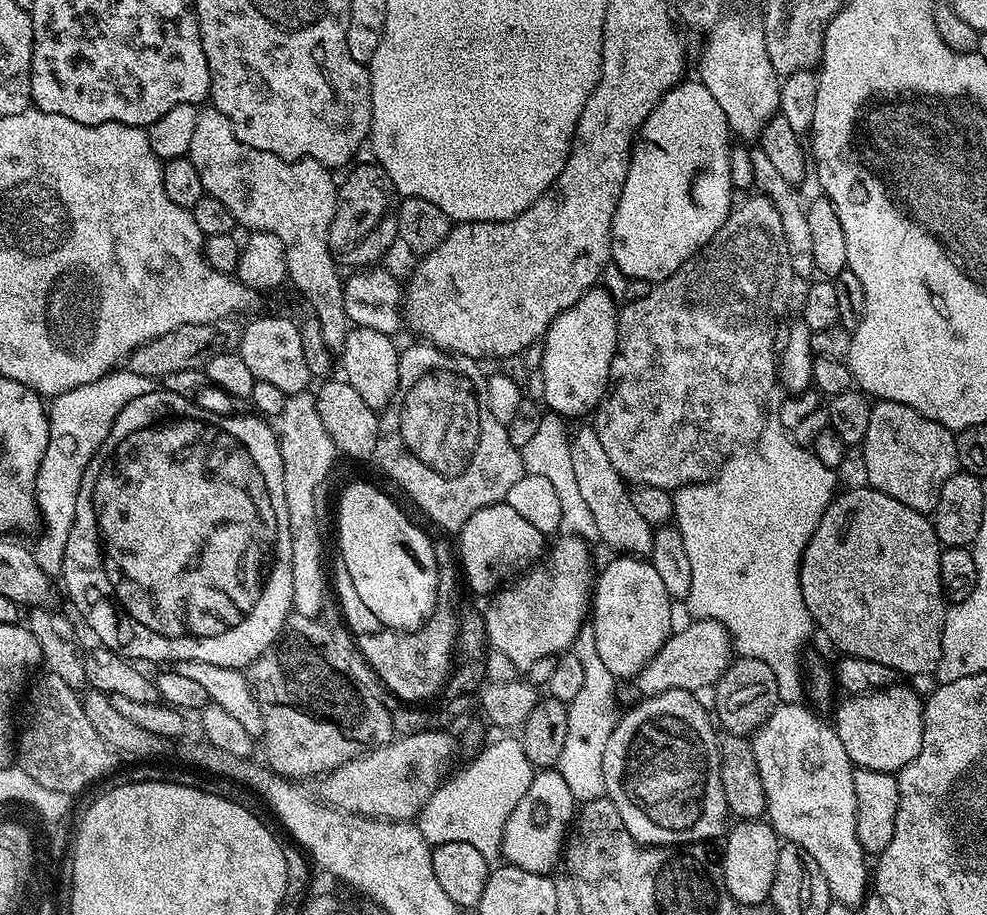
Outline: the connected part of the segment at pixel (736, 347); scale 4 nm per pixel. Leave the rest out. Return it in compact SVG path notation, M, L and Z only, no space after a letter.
M755 194L749 200L735 205L728 213L726 222L714 234L714 238L705 244L696 255L692 256L678 271L670 274L665 280L653 283L645 296L632 300L621 307L616 321L616 355L612 358L608 375L608 391L600 407L594 413L594 427L598 434L598 442L602 442L602 450L610 457L610 466L618 470L618 474L632 486L645 484L669 490L679 490L687 484L704 484L712 479L724 464L741 450L756 443L756 439L764 433L766 415L764 403L772 392L772 383L778 380L778 353L774 346L774 338L778 331L776 323L788 304L788 295L792 292L794 273L790 266L790 254L786 246L786 234L782 234L782 218L772 201L763 194Z

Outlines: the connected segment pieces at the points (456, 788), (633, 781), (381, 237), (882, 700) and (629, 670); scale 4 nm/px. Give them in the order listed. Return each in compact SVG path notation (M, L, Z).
M513 738L513 740L496 740L493 742L492 745L489 746L489 748L482 749L481 752L473 758L472 765L470 765L469 768L461 774L461 776L454 777L448 785L446 785L447 783L445 783L443 786L438 787L436 791L433 792L432 796L429 797L429 799L419 812L419 828L422 834L432 846L438 844L445 844L446 842L450 842L451 840L453 840L454 842L470 842L474 845L475 848L477 848L478 850L482 850L485 856L489 858L495 857L494 854L497 855L497 853L500 852L500 838L502 835L502 825L504 821L507 820L509 814L511 814L513 804L517 804L517 802L522 798L522 794L525 792L525 790L527 790L528 781L532 779L533 775L534 767L532 766L530 761L525 758L523 754L523 746L520 744L519 739Z
M675 688L669 692L663 692L657 696L650 696L641 699L640 704L636 704L628 713L621 715L616 721L616 729L610 734L610 738L606 742L606 754L602 758L602 770L604 771L604 790L607 799L614 802L614 806L618 810L618 814L622 814L622 822L626 826L626 830L630 830L630 834L634 839L640 841L645 846L683 846L685 844L698 844L701 842L709 842L715 836L723 837L726 832L724 823L730 820L728 811L728 803L724 797L722 790L722 778L720 777L720 745L718 743L718 732L714 727L713 717L710 715L709 709L703 708L696 701L697 697L693 693Z
M356 164L353 169L352 173L349 171L345 175L336 193L336 209L328 231L328 249L332 252L337 265L344 267L345 264L346 267L352 268L348 270L364 270L380 262L380 259L391 250L392 243L394 245L397 243L396 205L398 193L390 174L386 174L386 170L379 164Z
M897 682L891 688L873 690L866 696L853 696L845 699L845 704L836 712L834 727L848 759L856 768L869 768L879 772L899 773L922 750L922 734L924 733L924 705L921 697L916 697L912 688L903 688Z
M617 555L594 580L594 595L590 600L590 626L598 646L598 658L610 674L618 678L634 678L658 654L673 631L674 601L666 594L658 570L644 558Z

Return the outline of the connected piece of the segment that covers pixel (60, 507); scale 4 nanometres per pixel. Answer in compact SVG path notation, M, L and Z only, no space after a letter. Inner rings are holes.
M113 370L101 380L78 386L51 401L48 445L36 479L36 505L40 507L44 533L41 534L40 541L34 544L38 566L42 566L48 576L59 577L64 567L64 551L70 530L74 526L78 490L82 486L82 474L86 466L106 442L118 414L122 414L122 410L130 402L134 402L134 398L150 394L153 390L153 377L127 370Z

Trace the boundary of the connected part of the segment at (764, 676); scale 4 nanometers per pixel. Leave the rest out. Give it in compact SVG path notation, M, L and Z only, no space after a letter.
M748 656L733 659L712 688L712 712L717 725L729 736L751 737L778 707L781 697L779 698L780 688L776 685L776 680L778 673L761 659Z

